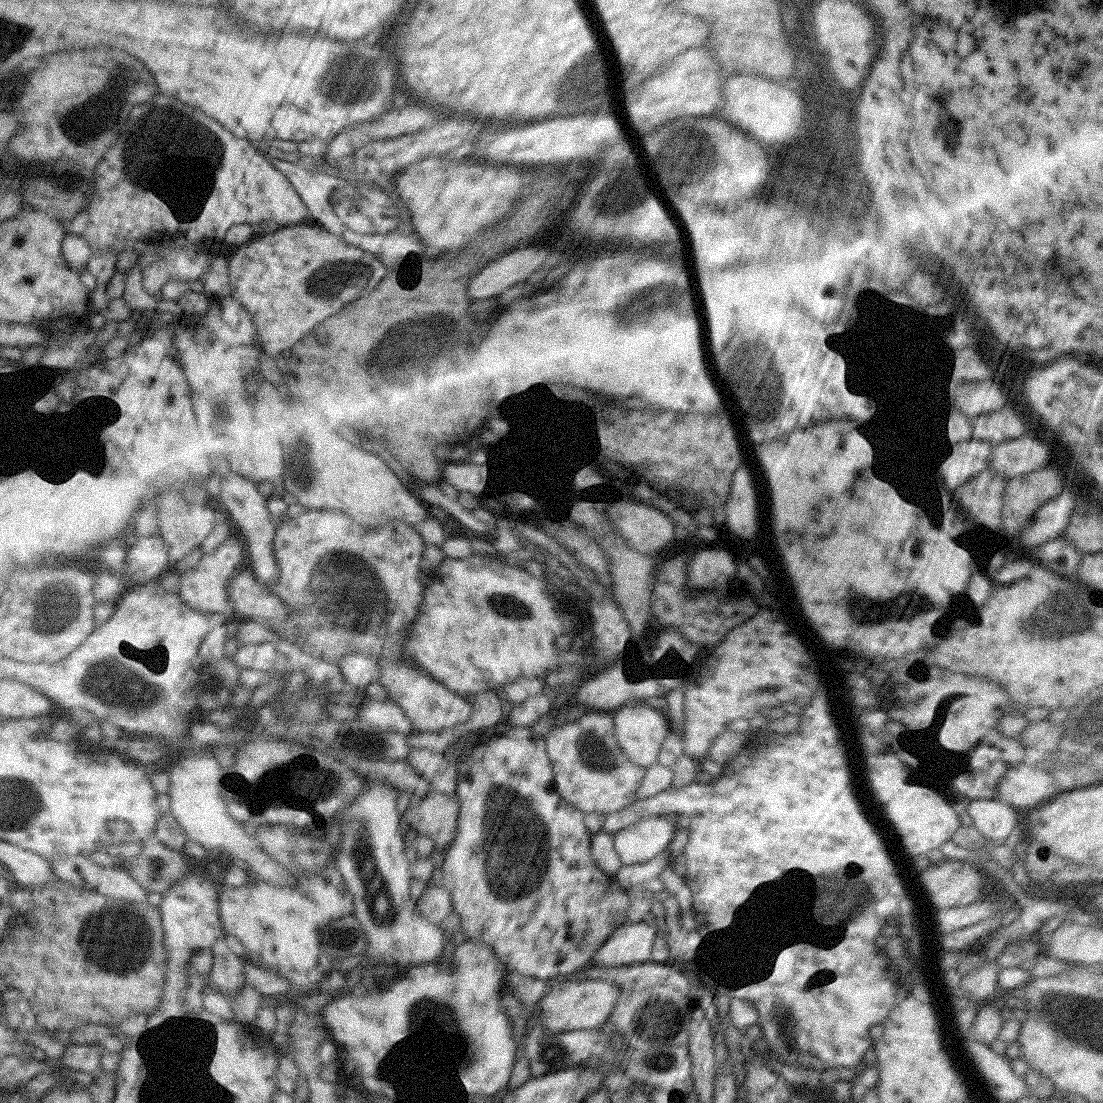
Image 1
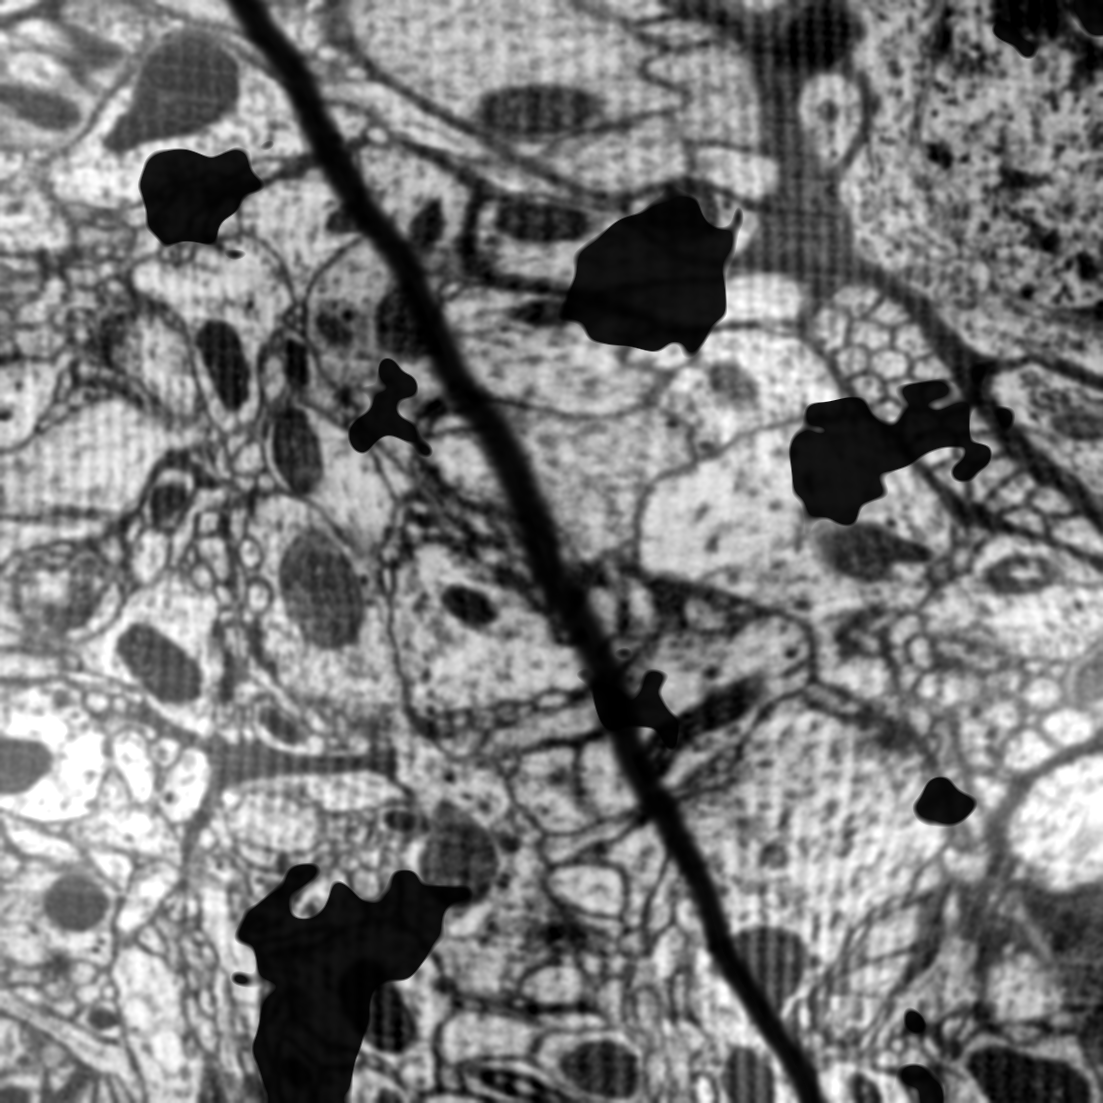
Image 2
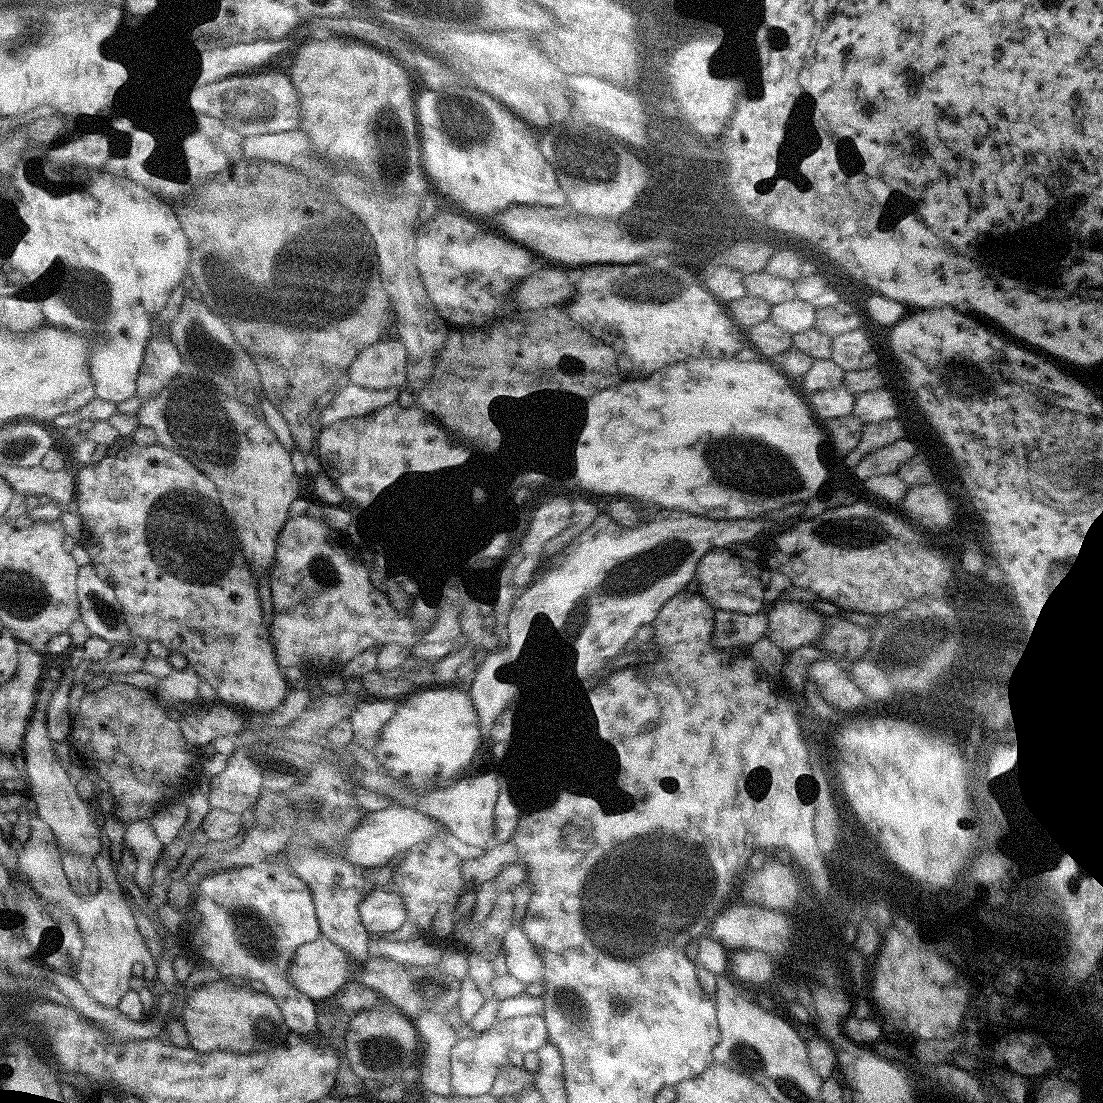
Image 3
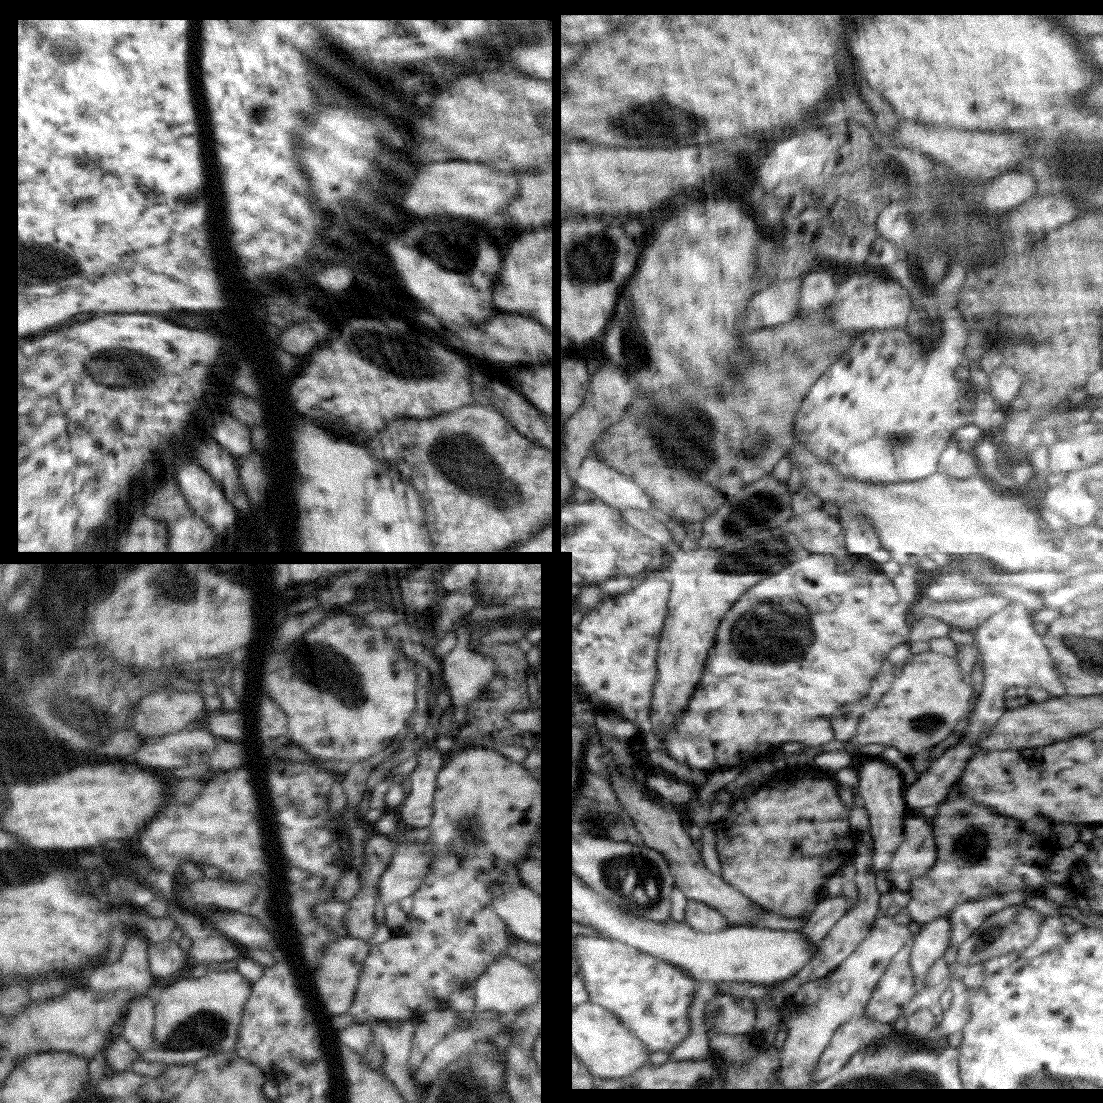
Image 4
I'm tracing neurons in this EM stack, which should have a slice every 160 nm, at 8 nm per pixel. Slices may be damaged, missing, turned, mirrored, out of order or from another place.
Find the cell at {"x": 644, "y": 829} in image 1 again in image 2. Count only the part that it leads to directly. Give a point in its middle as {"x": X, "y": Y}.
{"x": 594, "y": 888}

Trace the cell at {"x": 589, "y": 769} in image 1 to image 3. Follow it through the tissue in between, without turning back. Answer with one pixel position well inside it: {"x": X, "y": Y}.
{"x": 371, "y": 717}

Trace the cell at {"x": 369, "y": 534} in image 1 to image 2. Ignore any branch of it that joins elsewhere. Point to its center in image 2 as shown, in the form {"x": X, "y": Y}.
{"x": 327, "y": 625}

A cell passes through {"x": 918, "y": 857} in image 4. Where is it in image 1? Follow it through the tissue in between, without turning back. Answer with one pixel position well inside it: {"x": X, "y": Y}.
{"x": 199, "y": 809}

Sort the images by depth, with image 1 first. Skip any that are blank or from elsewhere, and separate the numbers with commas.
1, 2, 3, 4

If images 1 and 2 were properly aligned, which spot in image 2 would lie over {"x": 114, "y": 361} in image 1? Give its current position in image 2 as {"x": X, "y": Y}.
{"x": 118, "y": 313}

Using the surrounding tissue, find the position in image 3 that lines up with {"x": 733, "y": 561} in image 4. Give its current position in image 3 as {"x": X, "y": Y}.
{"x": 241, "y": 469}

